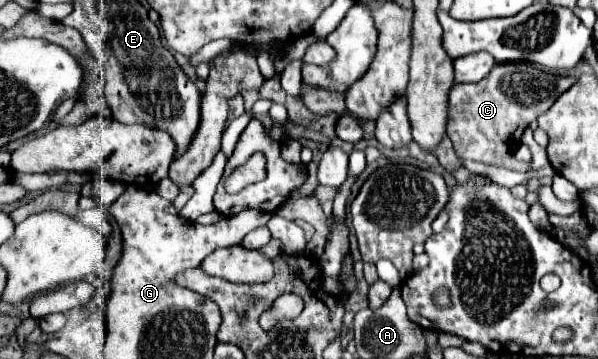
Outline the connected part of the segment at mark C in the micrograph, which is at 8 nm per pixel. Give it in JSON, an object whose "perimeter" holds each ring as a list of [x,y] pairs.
{"perimeter":[[[496,64],[486,78],[476,84],[454,84],[450,88],[450,124],[448,138],[464,160],[482,164],[512,166],[512,152],[520,146],[524,130],[544,114],[576,78],[546,74],[530,64]]]}

